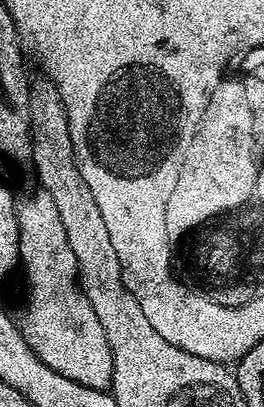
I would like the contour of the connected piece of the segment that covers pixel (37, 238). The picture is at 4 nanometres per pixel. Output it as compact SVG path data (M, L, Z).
M47 194L17 207L22 272L28 275L28 306L20 320L27 344L44 364L80 385L107 389L111 385L113 358L102 340L102 322L79 285L77 260L66 242L62 220Z

